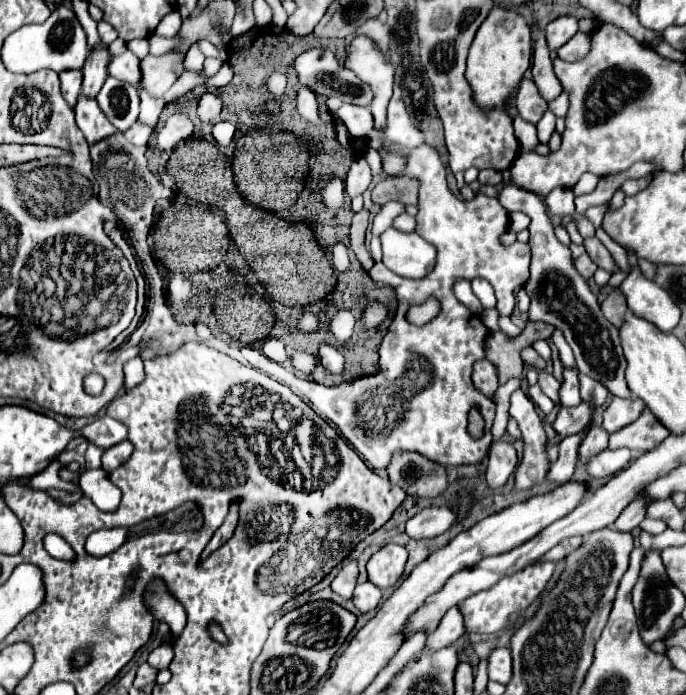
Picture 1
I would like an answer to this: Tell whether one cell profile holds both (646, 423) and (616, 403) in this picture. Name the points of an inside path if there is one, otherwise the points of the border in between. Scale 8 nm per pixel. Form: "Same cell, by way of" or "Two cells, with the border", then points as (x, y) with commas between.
Two cells, with the border (610, 435), (632, 424), (639, 418), (640, 413), (646, 407)

